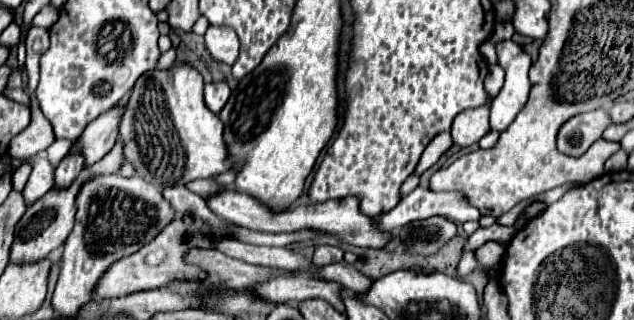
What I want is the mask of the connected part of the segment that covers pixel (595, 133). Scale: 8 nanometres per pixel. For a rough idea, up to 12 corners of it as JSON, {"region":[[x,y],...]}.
{"region":[[605,109],[571,117],[559,129],[559,151],[581,157],[611,119]]}

